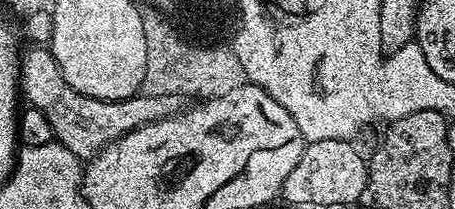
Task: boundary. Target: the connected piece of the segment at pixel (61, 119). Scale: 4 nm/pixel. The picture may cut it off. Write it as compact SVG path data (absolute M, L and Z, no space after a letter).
M36 44L29 48L19 58L20 93L28 105L39 108L39 112L47 116L54 139L76 155L99 153L107 144L111 144L116 138L122 138L127 132L182 109L182 99L175 95L151 96L141 92L118 102L100 102L98 98L88 98L83 96L83 92L75 92L75 88L71 88L71 84L63 80L63 72L52 49Z

